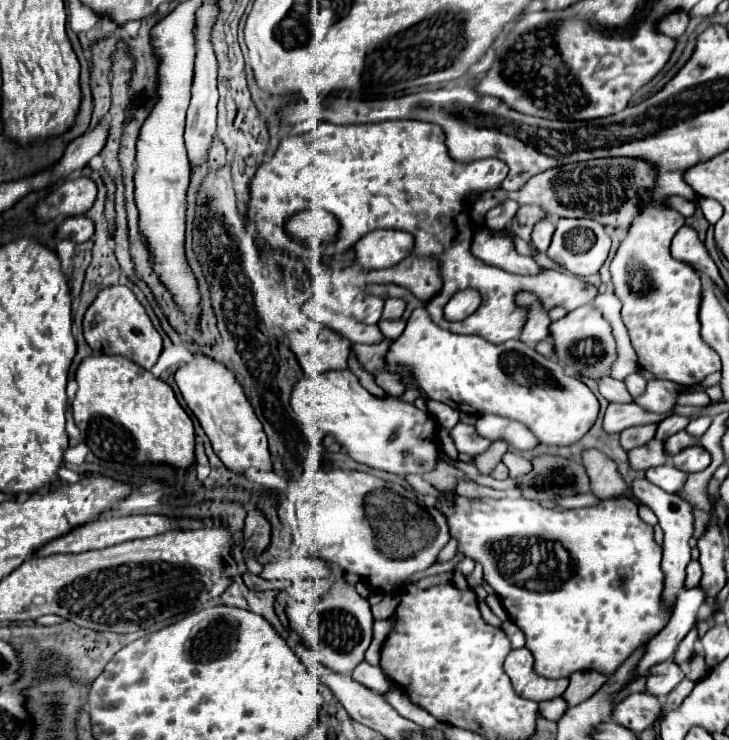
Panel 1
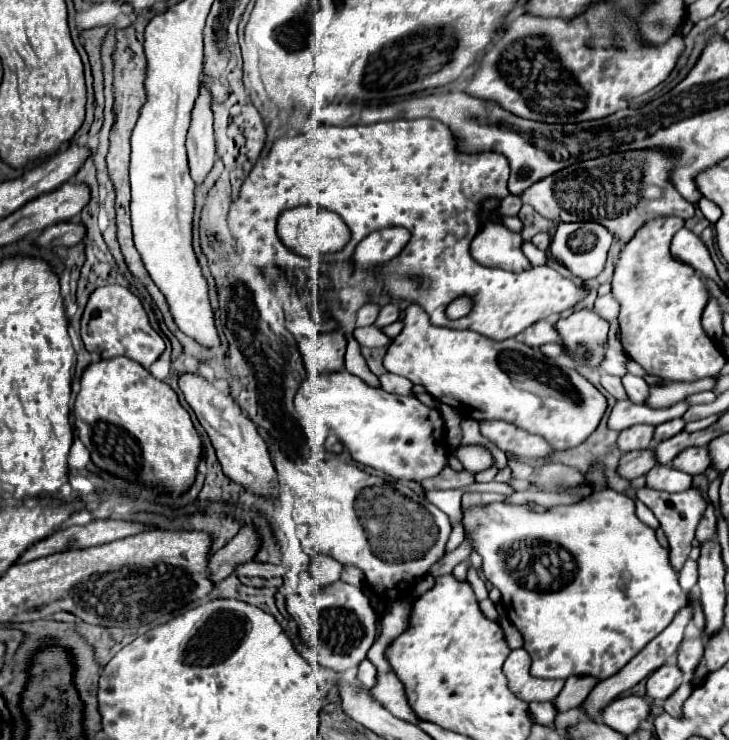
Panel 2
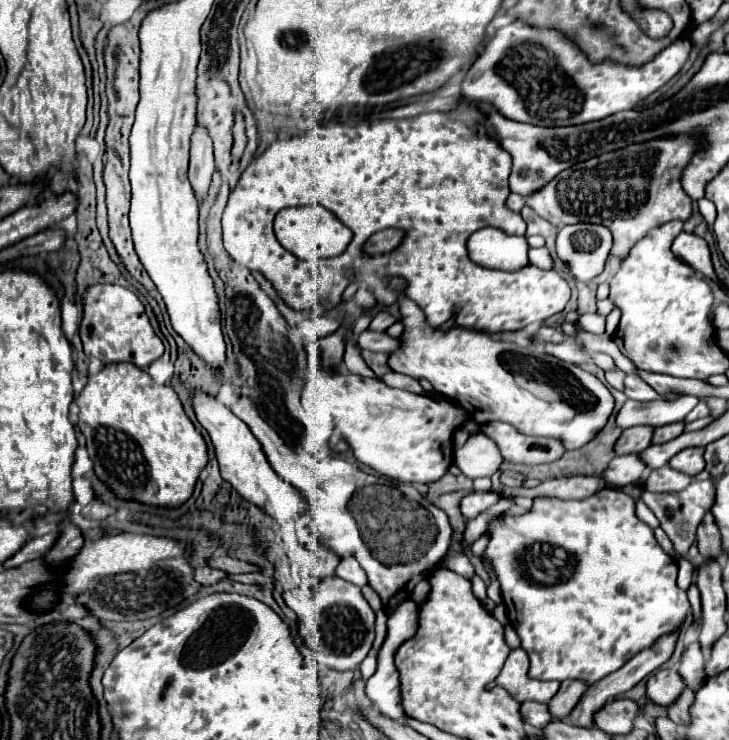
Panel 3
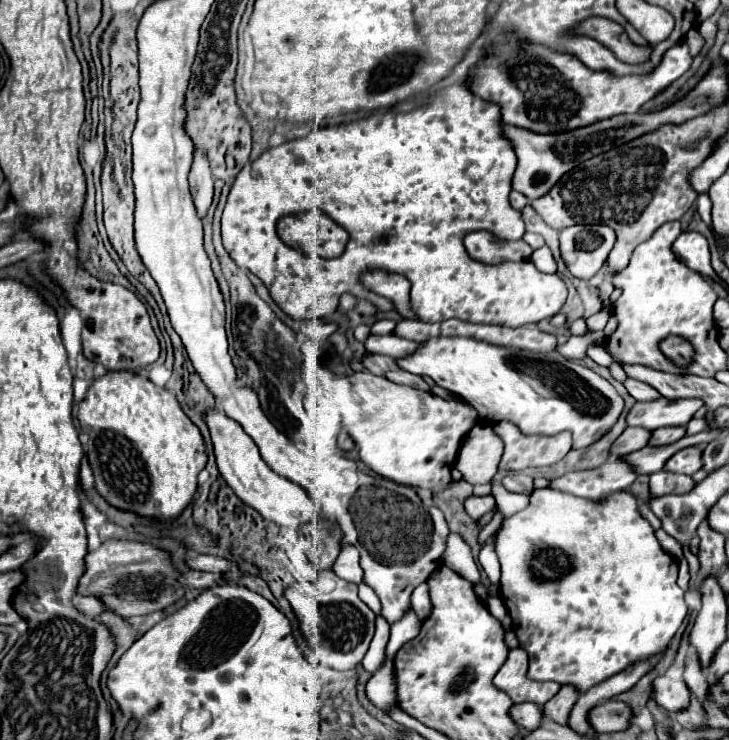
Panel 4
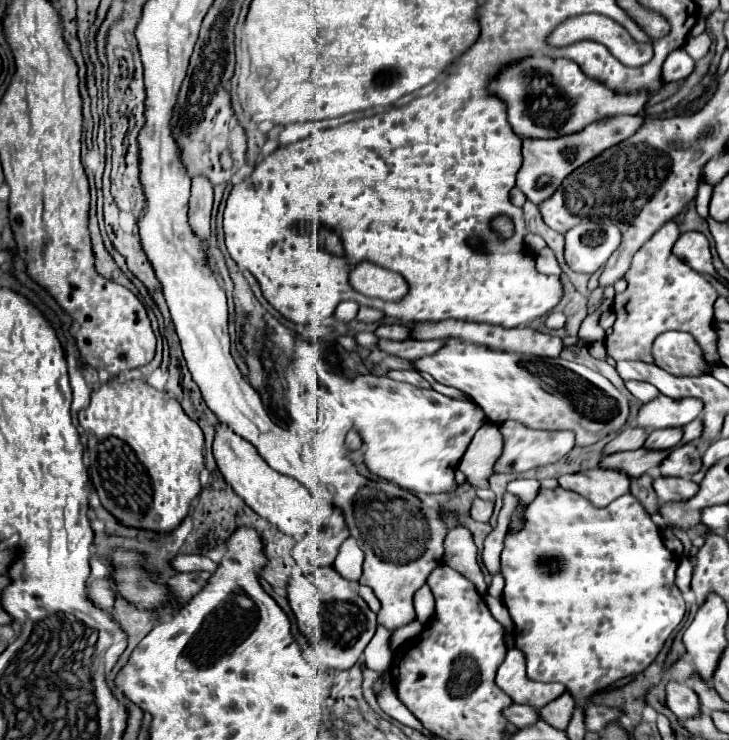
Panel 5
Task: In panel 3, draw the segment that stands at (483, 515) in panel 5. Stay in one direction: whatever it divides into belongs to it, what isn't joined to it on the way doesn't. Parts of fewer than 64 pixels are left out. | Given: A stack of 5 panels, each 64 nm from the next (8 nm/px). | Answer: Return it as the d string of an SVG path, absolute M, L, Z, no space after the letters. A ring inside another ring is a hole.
M484 492L484 494L468 494L468 496L464 496L462 498L462 502L460 502L460 510L462 510L462 514L466 516L466 518L476 518L480 512L484 512L488 506L492 506L492 504L496 504L500 498L498 498L498 494L494 494L494 492Z

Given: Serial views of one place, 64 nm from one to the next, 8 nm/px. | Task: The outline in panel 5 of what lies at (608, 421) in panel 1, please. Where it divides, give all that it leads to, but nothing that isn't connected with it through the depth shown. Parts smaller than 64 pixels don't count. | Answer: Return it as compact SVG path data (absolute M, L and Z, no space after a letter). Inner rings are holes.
M658 396L638 410L638 426L652 428L680 428L692 422L702 412L702 402L698 398L668 398Z

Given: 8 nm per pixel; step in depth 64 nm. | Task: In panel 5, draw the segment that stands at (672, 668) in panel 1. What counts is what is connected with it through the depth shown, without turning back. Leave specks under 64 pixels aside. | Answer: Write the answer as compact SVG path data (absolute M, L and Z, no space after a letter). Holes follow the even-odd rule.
M670 682L666 688L666 706L672 710L676 718L694 718L700 714L702 704L698 694L688 684Z

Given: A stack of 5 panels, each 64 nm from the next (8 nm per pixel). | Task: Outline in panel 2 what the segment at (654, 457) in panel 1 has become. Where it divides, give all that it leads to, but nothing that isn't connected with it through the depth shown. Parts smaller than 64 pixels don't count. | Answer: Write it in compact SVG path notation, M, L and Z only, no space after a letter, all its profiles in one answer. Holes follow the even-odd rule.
M650 448L648 450L634 450L634 452L628 452L628 454L622 454L620 466L616 468L616 472L624 480L634 480L634 478L646 474L654 466L656 466L656 460L654 460Z

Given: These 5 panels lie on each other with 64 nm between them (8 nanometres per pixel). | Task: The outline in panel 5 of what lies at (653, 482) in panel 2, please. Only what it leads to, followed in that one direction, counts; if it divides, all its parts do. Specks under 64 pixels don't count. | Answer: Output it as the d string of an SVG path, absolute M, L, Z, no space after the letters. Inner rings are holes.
M656 478L654 490L660 502L682 502L684 498L692 498L700 486L688 478Z

